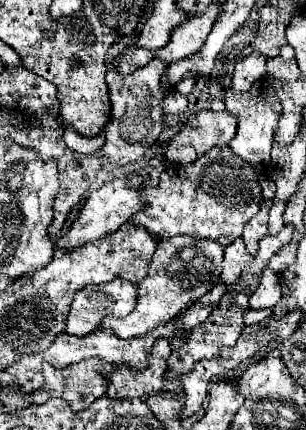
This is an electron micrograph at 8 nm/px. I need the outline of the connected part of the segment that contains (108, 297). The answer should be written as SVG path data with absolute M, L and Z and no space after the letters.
M115 279L111 283L81 289L67 317L67 333L83 337L101 327L103 317L125 317L135 309L135 283Z

